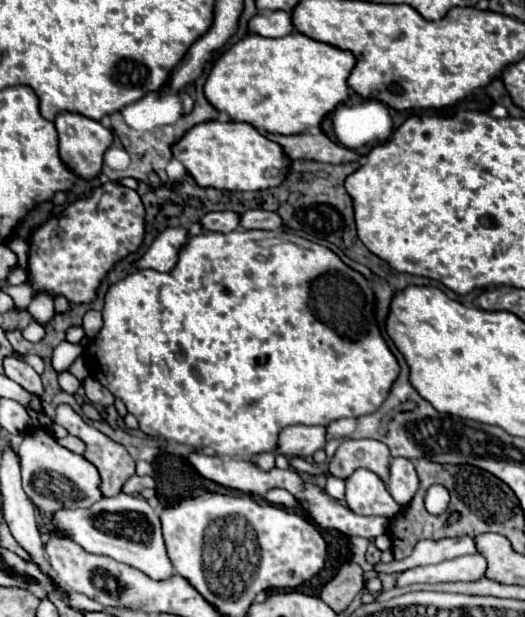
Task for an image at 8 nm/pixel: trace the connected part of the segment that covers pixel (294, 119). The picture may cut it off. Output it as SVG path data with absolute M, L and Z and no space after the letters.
M297 31L279 39L247 35L217 57L215 67L211 69L203 91L207 101L219 113L227 113L231 121L245 121L255 129L267 133L297 135L297 133L305 133L311 127L317 127L327 113L331 113L339 103L347 101L349 97L347 77L353 65L355 65L355 57L349 51L341 51L327 43L309 39Z

